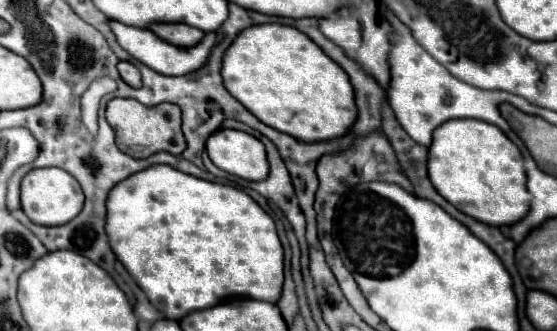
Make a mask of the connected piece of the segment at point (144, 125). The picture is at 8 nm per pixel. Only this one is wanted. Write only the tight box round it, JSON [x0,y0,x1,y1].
[107,98,185,158]

